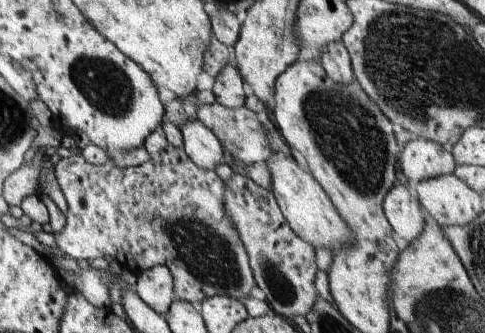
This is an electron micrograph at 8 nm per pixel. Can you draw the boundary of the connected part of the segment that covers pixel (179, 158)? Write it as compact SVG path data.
M168 145L165 150L161 150L160 152L151 155L149 160L145 163L129 169L123 169L113 164L110 160L109 162L102 163L101 165L92 165L83 158L81 153L78 153L72 157L62 158L56 165L54 165L53 170L61 192L66 198L69 207L69 210L66 212L66 225L63 227L61 232L58 232L58 234L54 232L53 234L57 247L59 247L72 259L88 260L89 258L101 258L109 255L123 268L135 274L155 265L168 266L174 278L175 298L189 301L190 303L203 302L205 298L211 298L217 295L230 296L242 302L245 297L250 295L251 288L256 286L255 276L252 273L248 261L249 257L245 252L239 235L236 233L236 228L233 226L231 219L227 216L223 206L223 180L217 176L213 169L205 170L200 166L195 165L194 162L187 156L183 147L179 148Z

